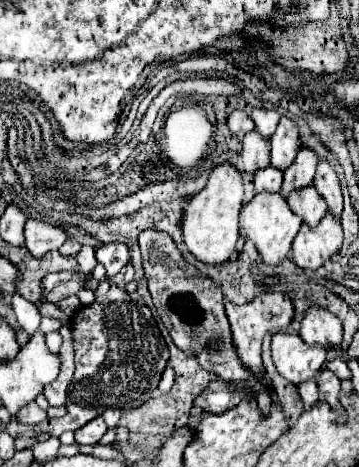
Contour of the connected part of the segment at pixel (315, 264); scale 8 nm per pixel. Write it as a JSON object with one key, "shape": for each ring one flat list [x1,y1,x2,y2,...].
{"shape":[[326,212,316,228,302,226,292,242,292,260,300,268,318,270,342,246,340,220]]}

